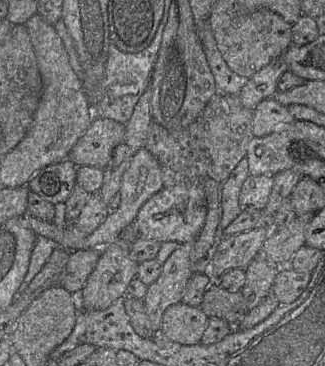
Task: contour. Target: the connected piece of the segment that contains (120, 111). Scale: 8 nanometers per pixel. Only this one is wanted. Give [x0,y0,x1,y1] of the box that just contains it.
[53,20,167,124]

